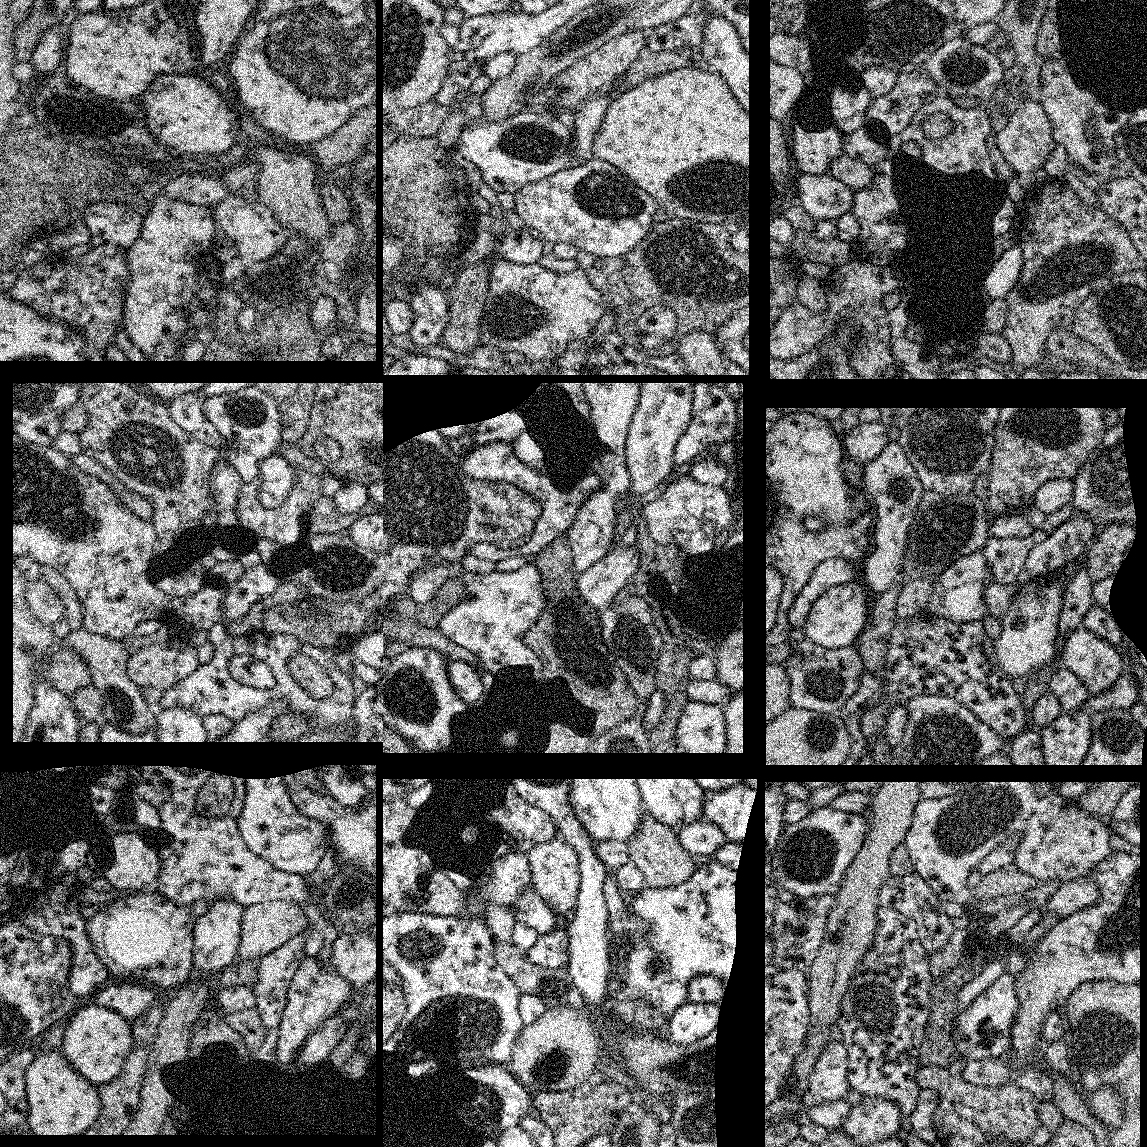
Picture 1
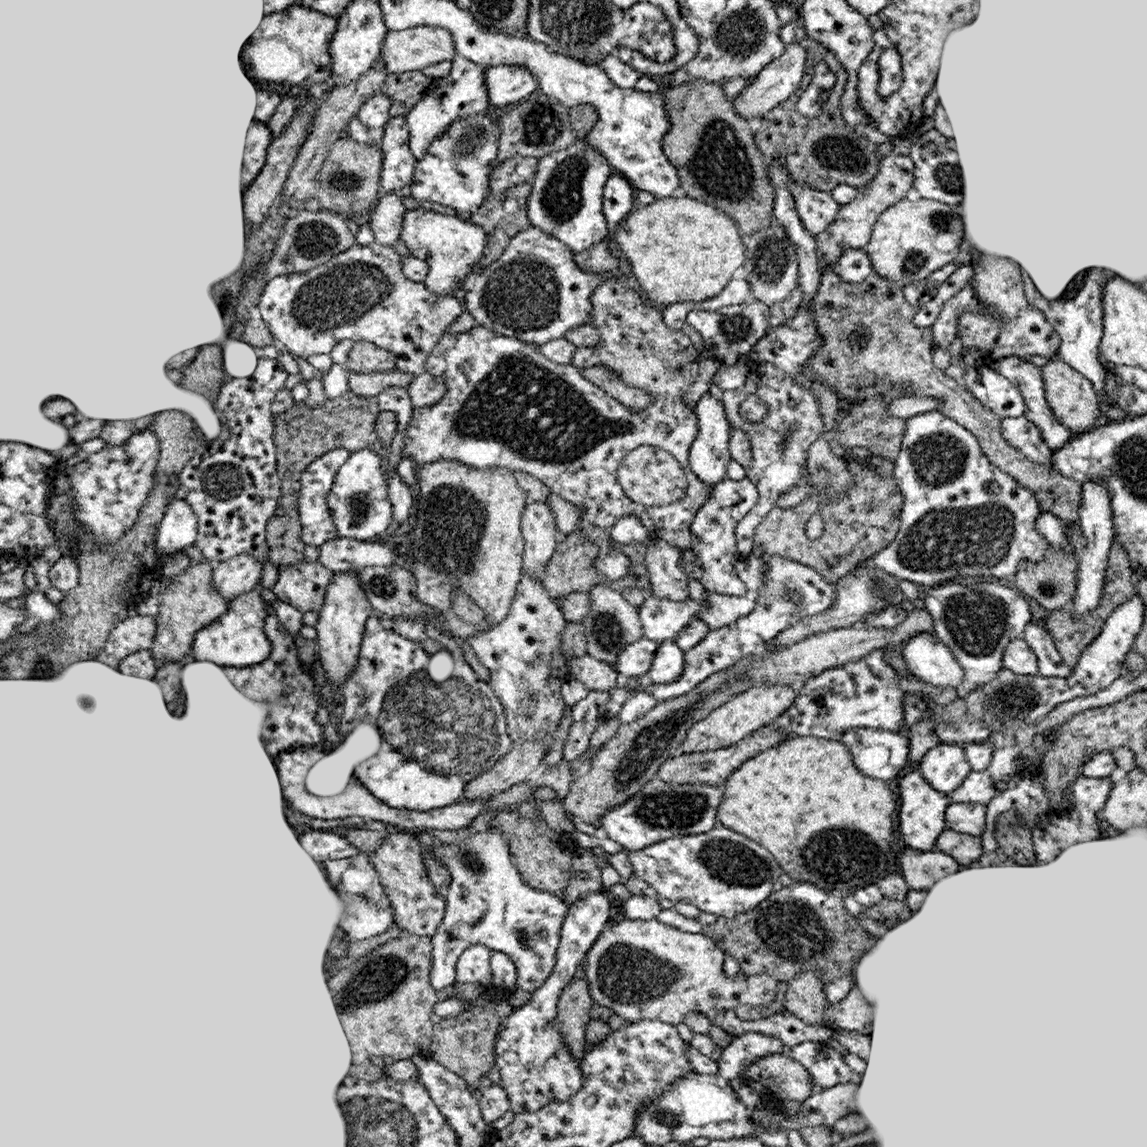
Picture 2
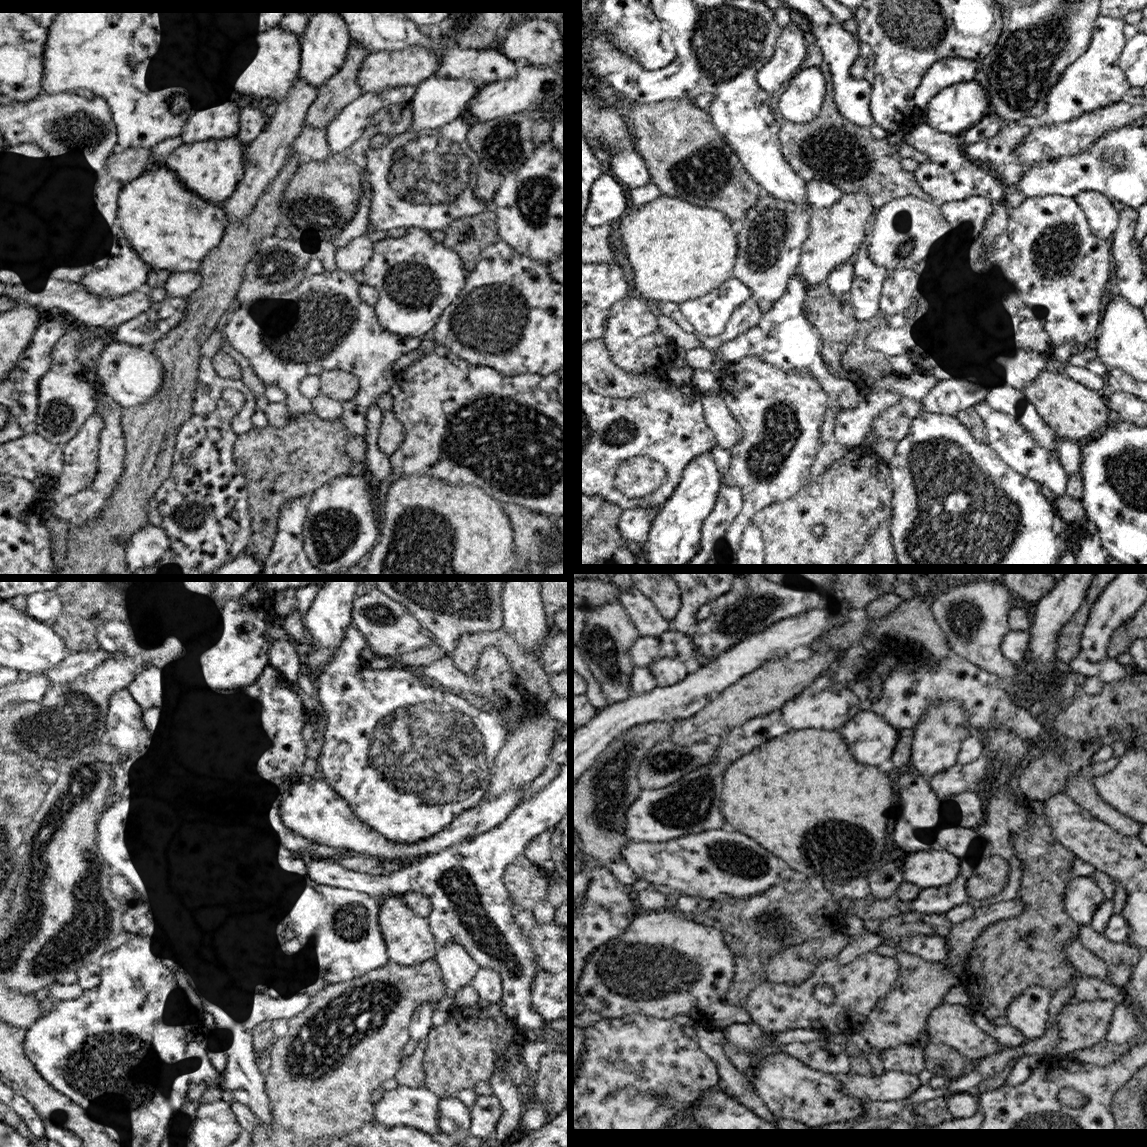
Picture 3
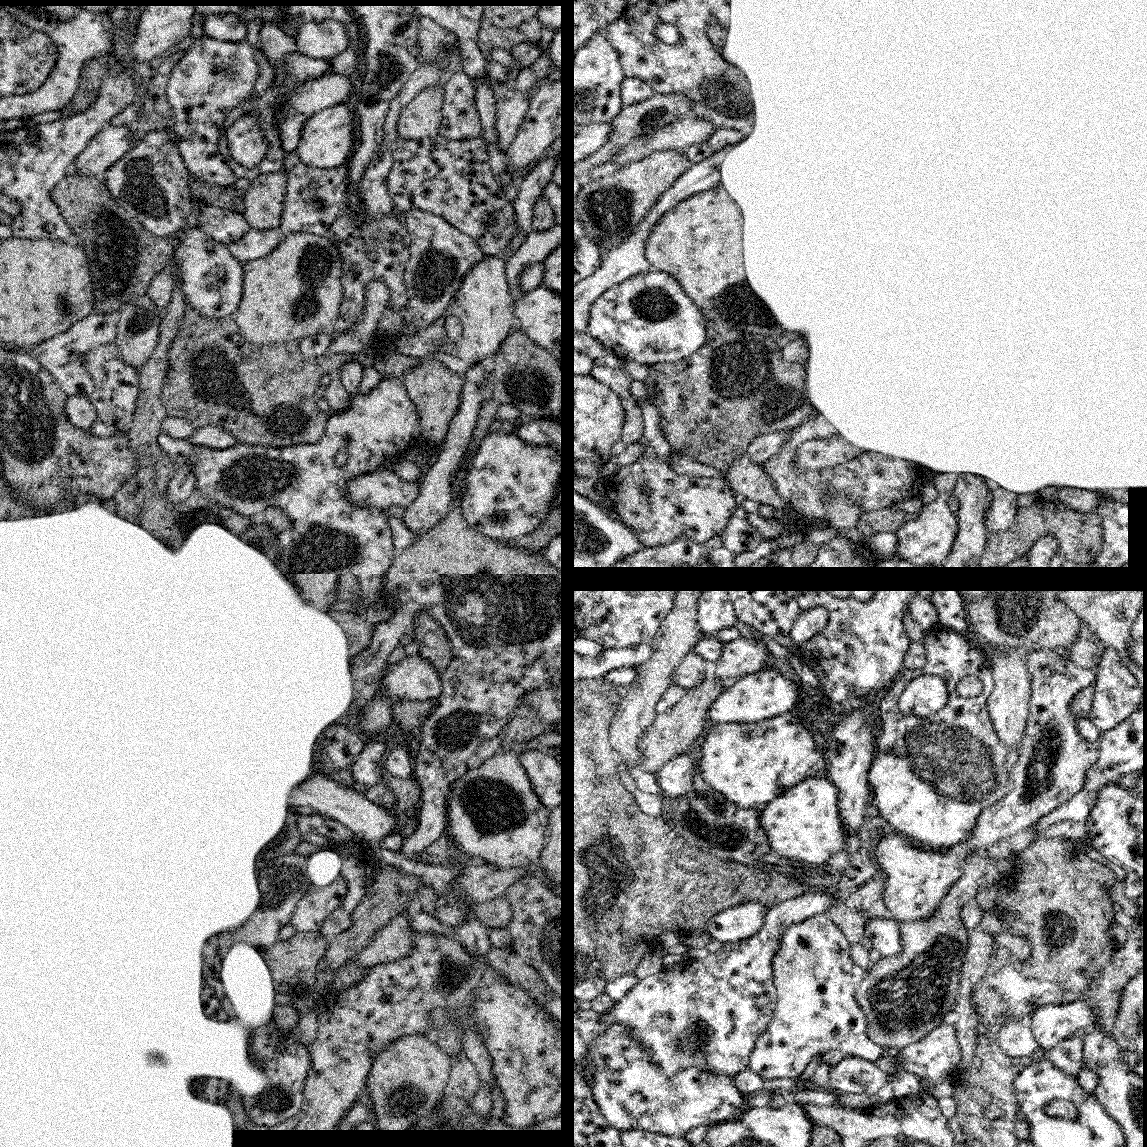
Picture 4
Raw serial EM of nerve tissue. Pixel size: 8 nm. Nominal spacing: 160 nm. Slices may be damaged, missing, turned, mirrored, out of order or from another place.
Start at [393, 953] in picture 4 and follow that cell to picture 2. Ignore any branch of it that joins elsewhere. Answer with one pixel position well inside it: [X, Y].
[426, 390]

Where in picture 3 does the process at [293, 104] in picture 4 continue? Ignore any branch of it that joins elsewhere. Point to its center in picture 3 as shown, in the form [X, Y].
[949, 71]

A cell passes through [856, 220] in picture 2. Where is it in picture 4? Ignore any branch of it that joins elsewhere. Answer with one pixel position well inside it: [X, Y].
[263, 203]

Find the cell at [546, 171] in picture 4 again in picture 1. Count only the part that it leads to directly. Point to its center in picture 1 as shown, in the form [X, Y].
[1079, 598]

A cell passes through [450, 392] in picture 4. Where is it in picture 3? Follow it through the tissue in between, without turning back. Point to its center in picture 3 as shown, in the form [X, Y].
[1073, 412]

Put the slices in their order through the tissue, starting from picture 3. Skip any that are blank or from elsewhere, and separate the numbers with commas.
3, 2, 1, 4

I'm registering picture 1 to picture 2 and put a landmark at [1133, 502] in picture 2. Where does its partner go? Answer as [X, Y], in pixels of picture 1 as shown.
[630, 988]

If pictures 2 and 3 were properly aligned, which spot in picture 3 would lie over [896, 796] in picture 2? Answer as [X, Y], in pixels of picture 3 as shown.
[884, 789]

